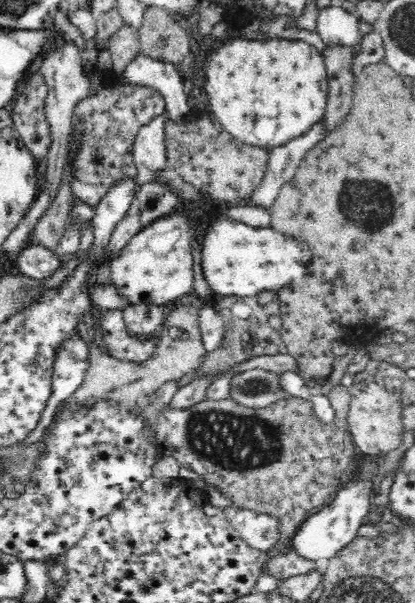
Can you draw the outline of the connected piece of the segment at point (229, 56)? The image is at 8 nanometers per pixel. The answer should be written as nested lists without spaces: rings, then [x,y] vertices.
[[[245,33],[239,37],[228,37],[225,41],[217,44],[217,48],[214,53],[210,53],[210,57],[206,59],[206,77],[204,77],[204,89],[201,89],[200,93],[204,96],[204,93],[208,95],[208,105],[210,105],[210,113],[214,113],[214,117],[224,125],[224,129],[228,133],[232,133],[236,139],[242,143],[255,145],[261,148],[271,150],[273,147],[284,145],[288,143],[292,138],[301,136],[303,133],[309,131],[318,122],[321,121],[325,112],[327,104],[327,95],[329,92],[329,77],[327,76],[327,69],[325,66],[325,59],[323,53],[318,51],[314,46],[304,40],[288,40],[288,39],[255,39]]]

